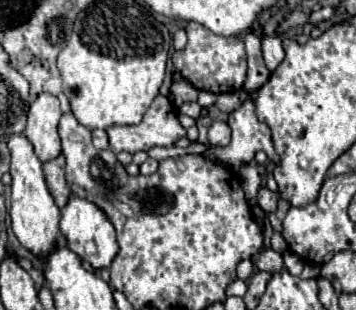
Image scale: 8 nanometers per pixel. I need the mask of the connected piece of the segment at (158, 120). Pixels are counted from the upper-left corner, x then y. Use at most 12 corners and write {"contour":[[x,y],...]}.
{"contour":[[158,94],[138,126],[110,126],[110,150],[172,146],[186,130]]}

